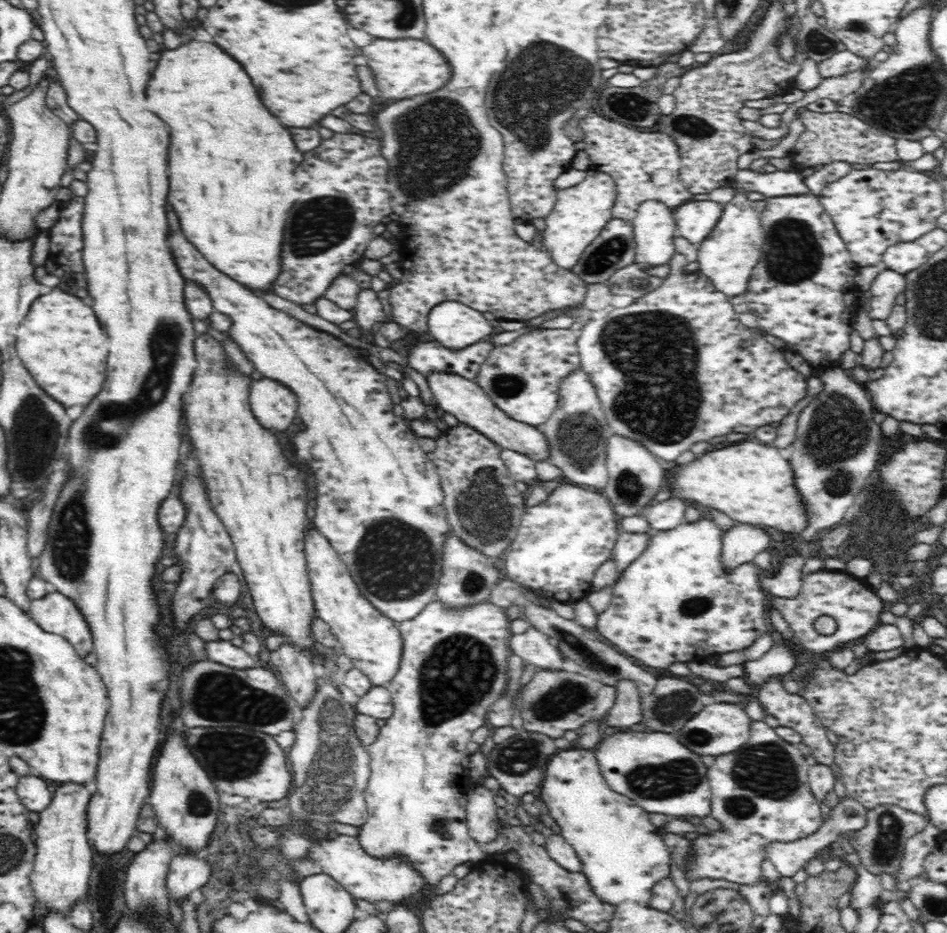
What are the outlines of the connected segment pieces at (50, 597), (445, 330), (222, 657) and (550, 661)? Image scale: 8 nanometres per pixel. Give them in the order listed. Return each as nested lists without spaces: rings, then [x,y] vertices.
[[[54,591],[31,601],[30,618],[47,633],[63,636],[74,650],[85,656],[91,649],[91,634],[87,622],[70,598]]]
[[[438,303],[429,312],[427,328],[434,341],[450,351],[462,351],[470,344],[489,339],[496,330],[480,311],[466,303]]]
[[[221,639],[218,642],[206,643],[210,660],[223,664],[224,666],[246,670],[262,665],[257,657],[251,657],[242,647],[236,647],[230,641]]]
[[[530,627],[525,633],[512,632],[509,647],[512,655],[520,656],[526,663],[532,662],[540,669],[562,669],[563,655],[551,641],[547,634]]]

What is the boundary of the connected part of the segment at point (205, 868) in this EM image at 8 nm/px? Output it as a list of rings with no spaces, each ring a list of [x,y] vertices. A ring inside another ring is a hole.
[[[178,854],[172,858],[171,862],[171,868],[170,873],[168,875],[168,896],[172,896],[172,898],[176,898],[177,905],[178,900],[186,895],[192,894],[194,890],[197,888],[200,888],[201,886],[204,886],[208,884],[209,879],[212,875],[216,874],[214,872],[214,868],[212,868],[212,861],[208,858],[200,858],[200,856],[194,855],[194,856],[186,856],[186,854]]]

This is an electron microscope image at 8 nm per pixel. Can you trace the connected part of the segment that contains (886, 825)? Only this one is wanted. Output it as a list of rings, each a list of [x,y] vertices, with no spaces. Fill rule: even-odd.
[[[896,804],[878,806],[867,812],[866,826],[862,830],[849,832],[848,843],[854,847],[855,853],[858,854],[860,864],[866,871],[876,876],[888,874],[894,879],[901,880],[902,856],[907,841],[922,832],[929,824],[925,816],[911,812],[911,810],[901,808]]]

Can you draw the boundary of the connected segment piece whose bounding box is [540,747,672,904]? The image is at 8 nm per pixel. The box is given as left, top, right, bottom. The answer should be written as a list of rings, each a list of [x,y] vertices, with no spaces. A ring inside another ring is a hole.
[[[567,748],[558,750],[546,763],[544,778],[541,783],[541,805],[556,825],[562,828],[561,836],[570,844],[583,864],[582,874],[594,894],[602,902],[622,904],[622,902],[638,902],[648,904],[653,886],[670,876],[671,856],[664,838],[660,838],[658,828],[648,820],[648,812],[642,812],[634,800],[628,796],[612,791],[599,774],[595,751],[592,749]]]

